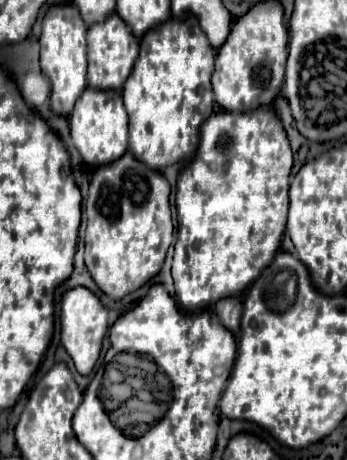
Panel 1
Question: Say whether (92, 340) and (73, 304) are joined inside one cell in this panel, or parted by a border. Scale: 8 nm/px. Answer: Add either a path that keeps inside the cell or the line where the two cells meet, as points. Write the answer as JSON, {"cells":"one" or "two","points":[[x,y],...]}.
{"cells":"one","points":[[73,324]]}

